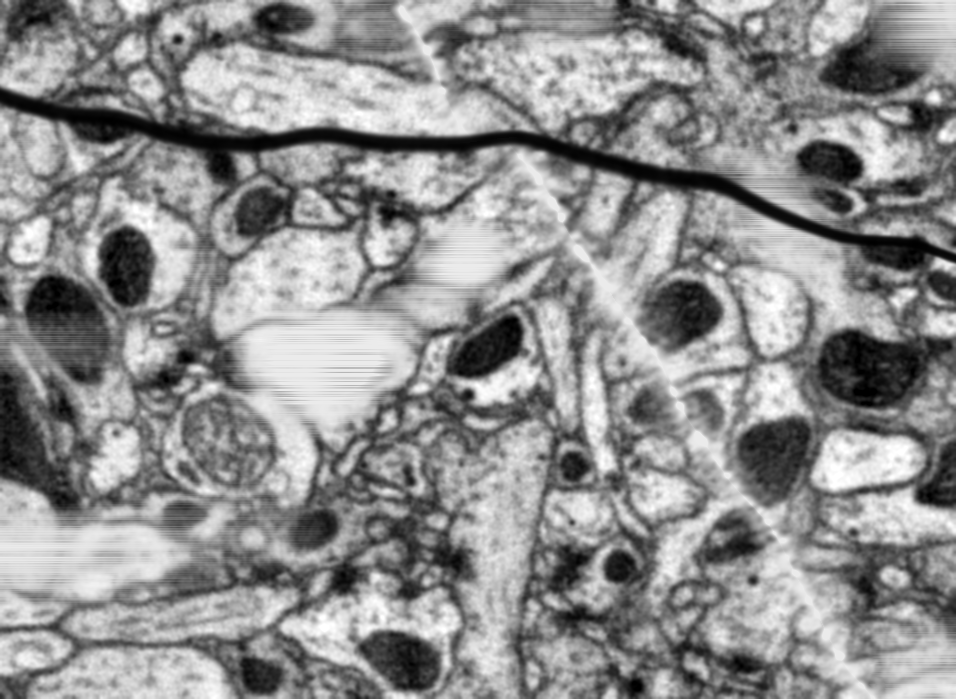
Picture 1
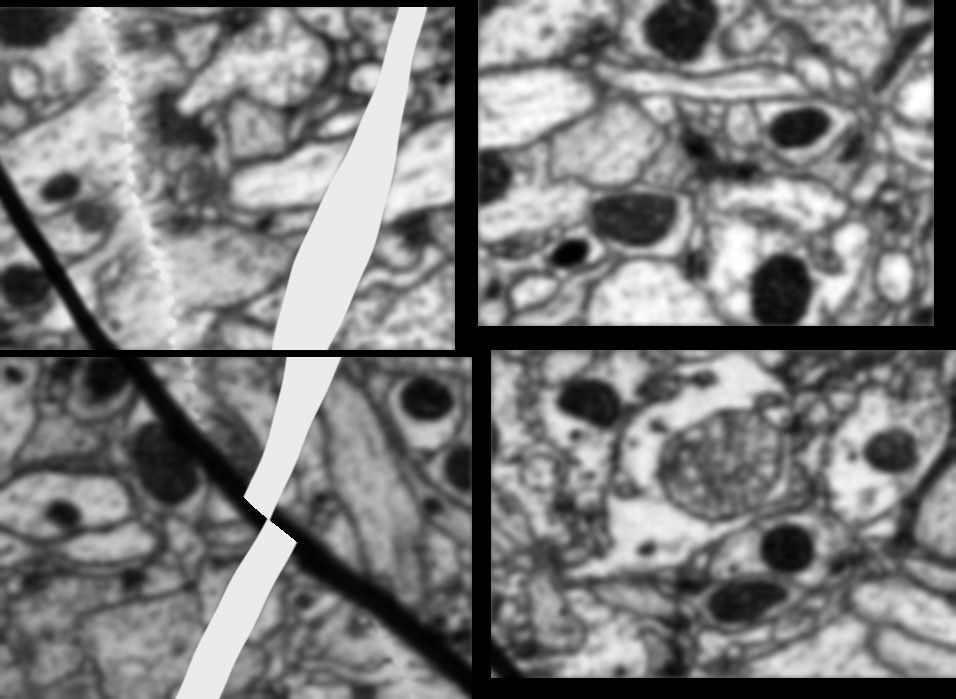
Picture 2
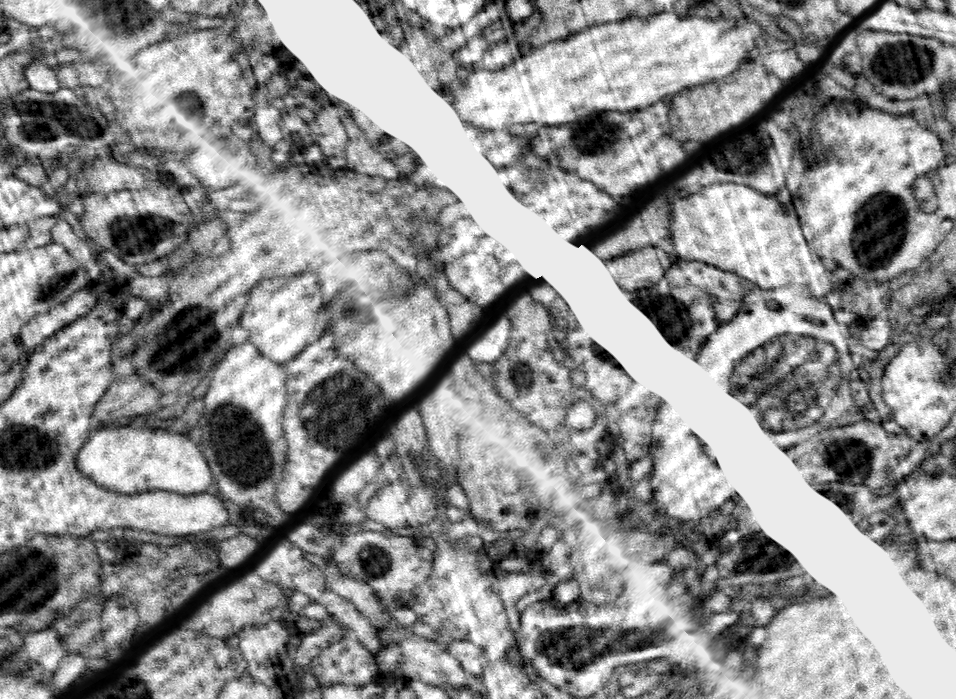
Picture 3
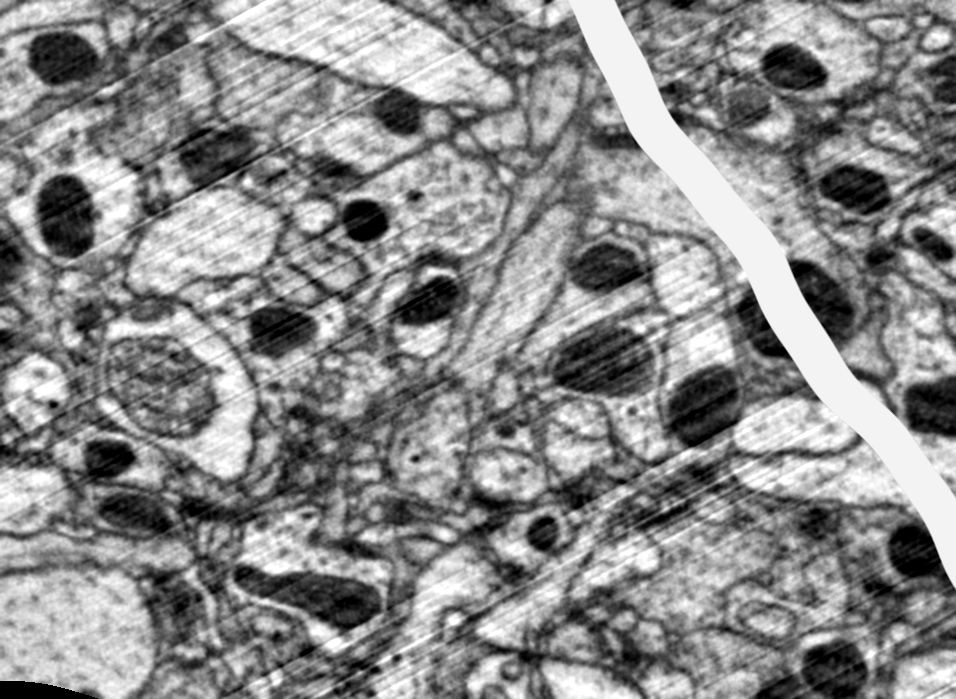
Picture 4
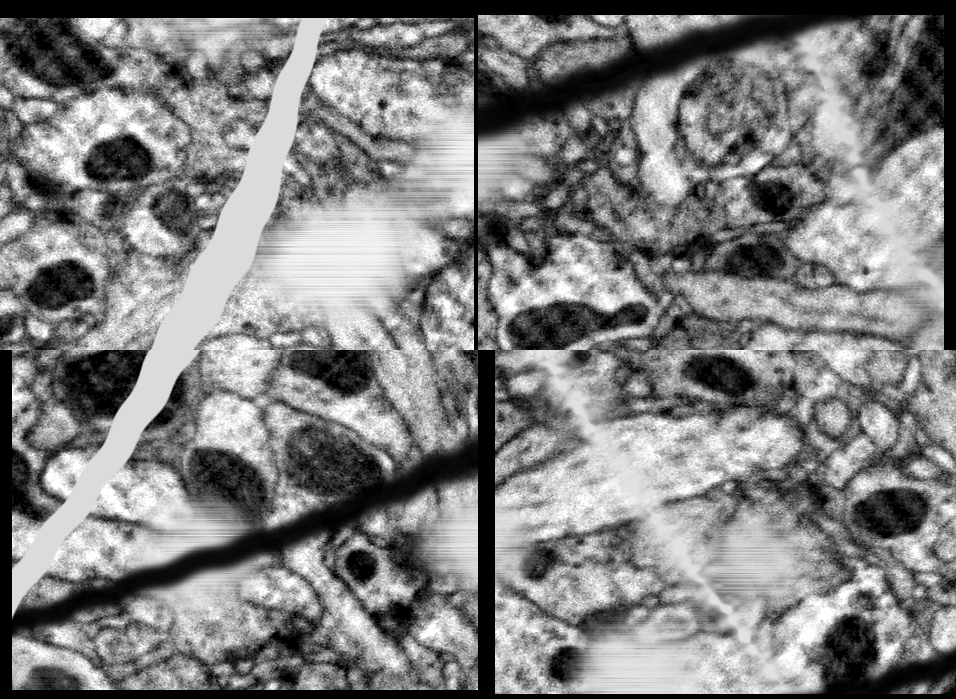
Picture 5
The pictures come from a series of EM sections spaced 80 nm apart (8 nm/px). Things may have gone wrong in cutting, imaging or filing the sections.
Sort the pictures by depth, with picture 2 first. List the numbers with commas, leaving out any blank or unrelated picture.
2, 3, 4, 5, 1

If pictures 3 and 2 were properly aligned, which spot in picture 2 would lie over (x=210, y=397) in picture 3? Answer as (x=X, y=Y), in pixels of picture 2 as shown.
(x=136, y=428)

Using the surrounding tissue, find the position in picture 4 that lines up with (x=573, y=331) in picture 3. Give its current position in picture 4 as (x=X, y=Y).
(x=333, y=317)

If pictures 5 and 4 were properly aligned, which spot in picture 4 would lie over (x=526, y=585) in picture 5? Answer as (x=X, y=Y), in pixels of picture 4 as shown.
(x=415, y=140)

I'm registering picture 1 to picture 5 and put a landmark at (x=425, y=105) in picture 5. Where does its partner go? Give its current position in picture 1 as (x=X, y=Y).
(x=554, y=73)

